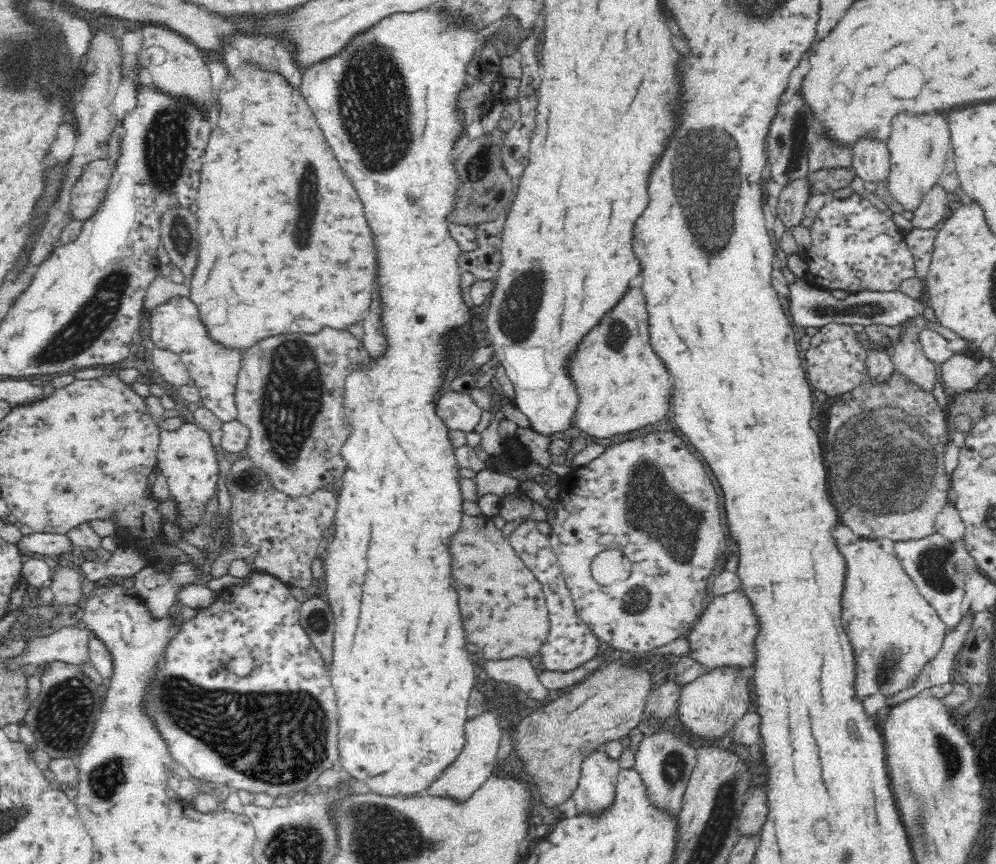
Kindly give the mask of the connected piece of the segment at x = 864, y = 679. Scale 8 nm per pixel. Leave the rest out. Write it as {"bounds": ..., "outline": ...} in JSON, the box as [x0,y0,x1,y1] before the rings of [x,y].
{"bounds":[836,536,945,704],"outline":[[[859,536],[858,540],[850,544],[836,544],[836,548],[846,564],[840,592],[839,628],[851,648],[853,698],[863,700],[866,696],[879,696],[889,704],[890,698],[914,686],[920,680],[924,668],[938,656],[945,641],[942,637],[945,622],[938,615],[936,608],[920,594],[917,584],[906,576],[900,566],[900,560],[886,553],[876,539]]]}

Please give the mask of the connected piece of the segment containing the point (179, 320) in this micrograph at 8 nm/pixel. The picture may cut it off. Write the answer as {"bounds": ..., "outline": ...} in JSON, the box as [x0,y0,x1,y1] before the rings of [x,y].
{"bounds":[150,298,244,422],"outline":[[[176,298],[150,311],[150,343],[174,352],[186,366],[195,380],[202,406],[213,412],[222,422],[232,422],[238,418],[236,405],[236,386],[242,367],[244,349],[228,347],[211,336],[211,330],[203,322],[200,308],[190,299]]]}

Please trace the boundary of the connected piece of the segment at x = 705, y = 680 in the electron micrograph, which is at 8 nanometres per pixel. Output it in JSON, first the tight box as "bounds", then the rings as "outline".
{"bounds":[676,664,756,738],"outline":[[[729,664],[709,669],[708,672],[686,683],[682,688],[676,715],[686,730],[701,738],[720,738],[730,735],[735,724],[752,708],[752,690],[756,678],[756,665]]]}

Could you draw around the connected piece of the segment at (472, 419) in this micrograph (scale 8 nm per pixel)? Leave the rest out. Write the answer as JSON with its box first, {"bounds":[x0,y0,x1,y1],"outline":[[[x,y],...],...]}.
{"bounds":[438,391,483,432],"outline":[[[450,391],[438,400],[439,414],[451,430],[473,432],[482,420],[483,409],[470,393]]]}

